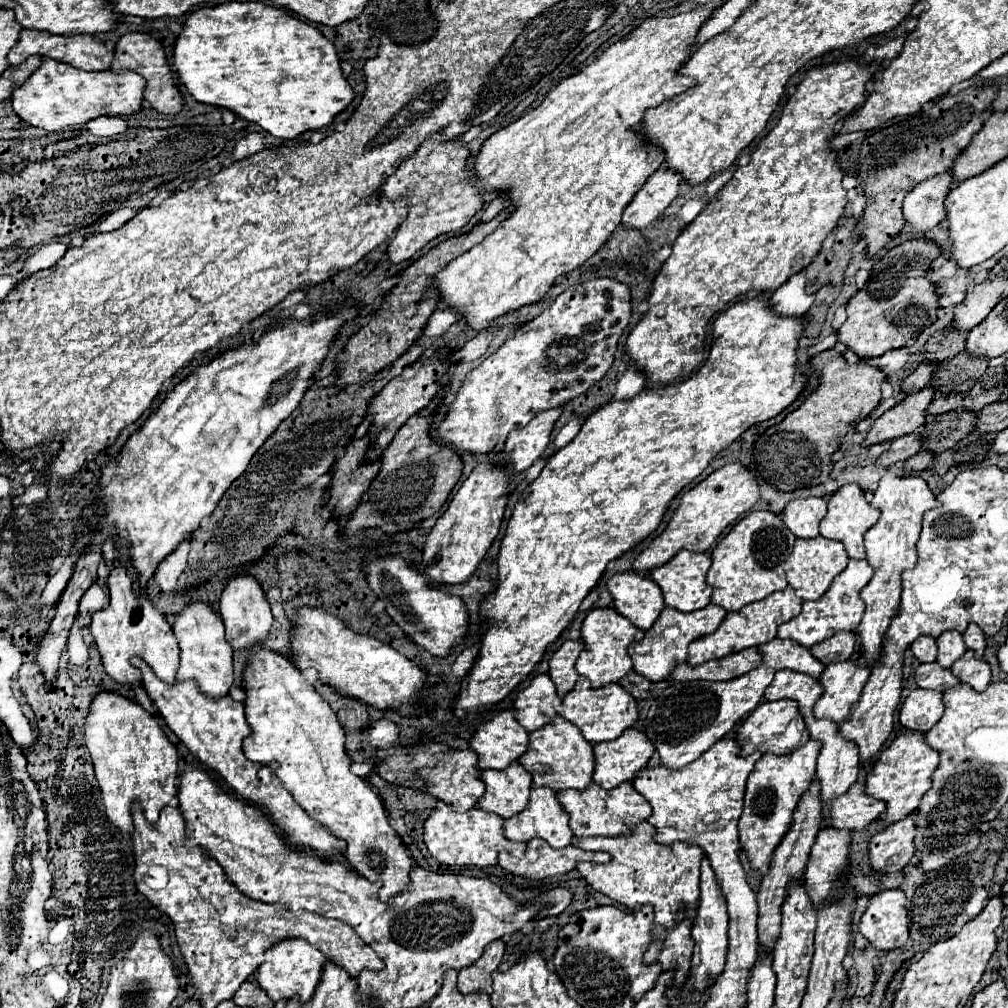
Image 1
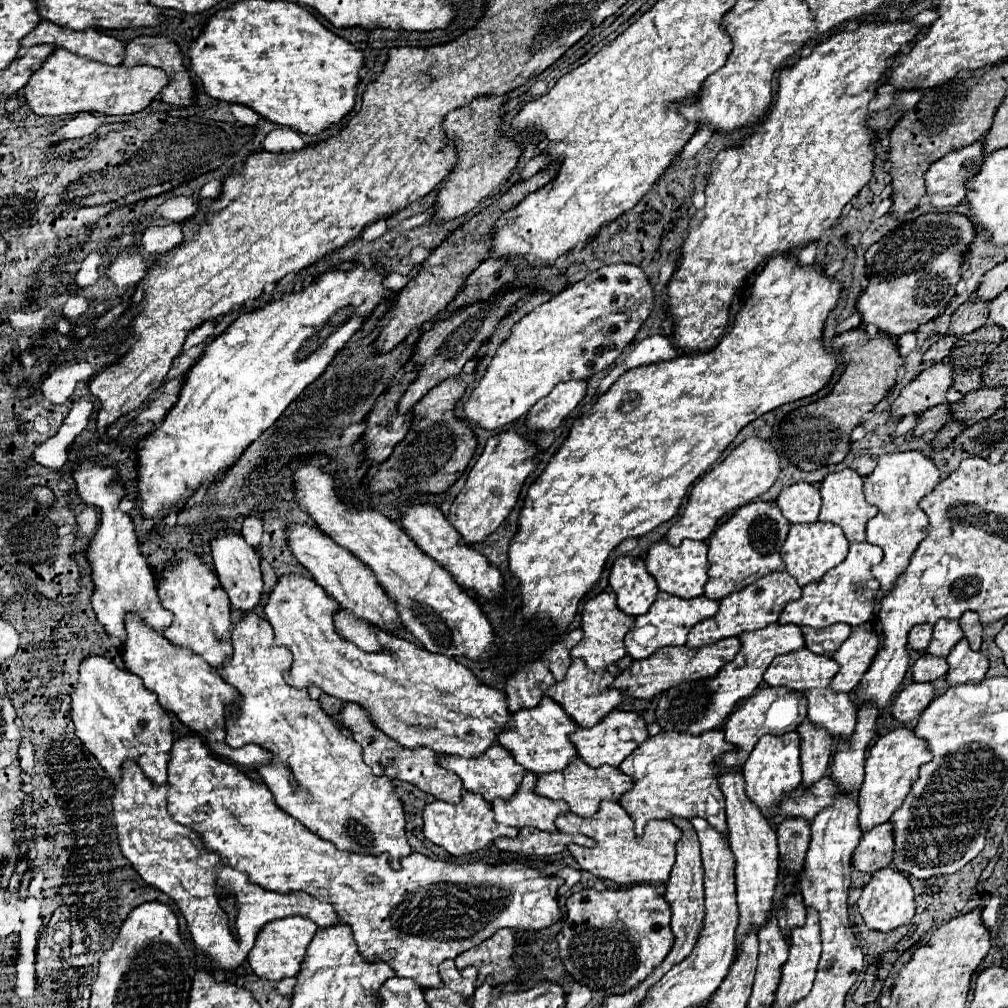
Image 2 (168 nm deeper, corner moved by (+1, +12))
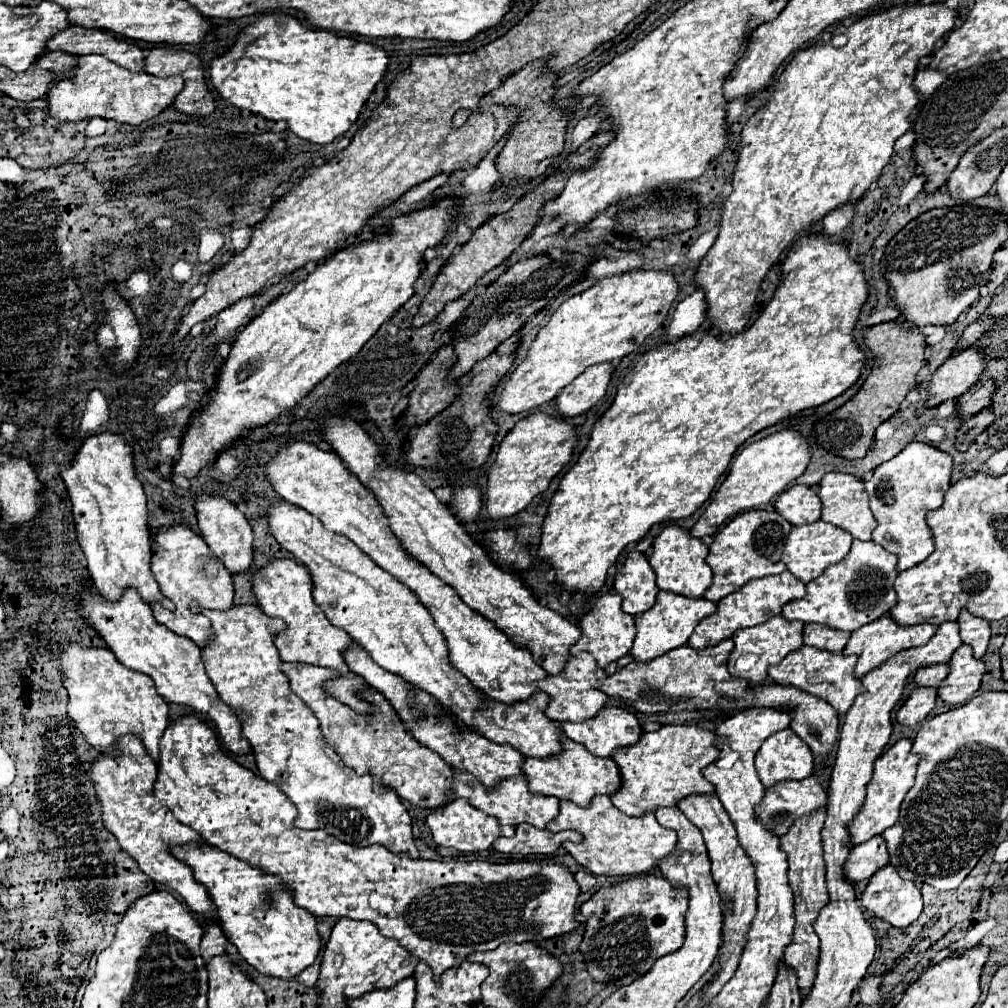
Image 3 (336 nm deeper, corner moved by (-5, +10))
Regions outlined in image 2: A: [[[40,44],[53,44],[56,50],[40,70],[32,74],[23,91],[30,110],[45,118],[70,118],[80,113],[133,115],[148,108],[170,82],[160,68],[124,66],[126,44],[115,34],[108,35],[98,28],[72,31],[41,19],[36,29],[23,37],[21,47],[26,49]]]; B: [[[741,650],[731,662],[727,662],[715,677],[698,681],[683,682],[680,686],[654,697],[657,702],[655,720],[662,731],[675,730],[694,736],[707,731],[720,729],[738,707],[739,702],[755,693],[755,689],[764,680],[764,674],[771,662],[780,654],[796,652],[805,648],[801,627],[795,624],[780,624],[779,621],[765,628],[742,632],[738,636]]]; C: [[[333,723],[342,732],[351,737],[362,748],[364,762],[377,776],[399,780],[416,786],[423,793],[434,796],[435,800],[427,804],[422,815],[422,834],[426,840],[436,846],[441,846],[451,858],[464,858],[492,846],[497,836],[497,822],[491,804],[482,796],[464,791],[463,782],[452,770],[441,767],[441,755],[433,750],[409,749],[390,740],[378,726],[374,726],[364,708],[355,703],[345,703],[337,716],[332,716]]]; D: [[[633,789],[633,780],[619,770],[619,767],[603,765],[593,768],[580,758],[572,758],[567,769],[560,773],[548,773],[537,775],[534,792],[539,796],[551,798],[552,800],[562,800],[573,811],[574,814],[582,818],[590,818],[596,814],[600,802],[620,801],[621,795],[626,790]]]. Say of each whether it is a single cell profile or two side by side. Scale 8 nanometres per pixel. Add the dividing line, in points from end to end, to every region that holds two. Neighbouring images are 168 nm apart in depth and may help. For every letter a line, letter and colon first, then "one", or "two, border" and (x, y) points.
A: two, border (56, 47), (64, 47), (74, 53), (103, 63), (122, 65)
B: one
C: two, border (464, 791), (456, 803), (435, 799)
D: one

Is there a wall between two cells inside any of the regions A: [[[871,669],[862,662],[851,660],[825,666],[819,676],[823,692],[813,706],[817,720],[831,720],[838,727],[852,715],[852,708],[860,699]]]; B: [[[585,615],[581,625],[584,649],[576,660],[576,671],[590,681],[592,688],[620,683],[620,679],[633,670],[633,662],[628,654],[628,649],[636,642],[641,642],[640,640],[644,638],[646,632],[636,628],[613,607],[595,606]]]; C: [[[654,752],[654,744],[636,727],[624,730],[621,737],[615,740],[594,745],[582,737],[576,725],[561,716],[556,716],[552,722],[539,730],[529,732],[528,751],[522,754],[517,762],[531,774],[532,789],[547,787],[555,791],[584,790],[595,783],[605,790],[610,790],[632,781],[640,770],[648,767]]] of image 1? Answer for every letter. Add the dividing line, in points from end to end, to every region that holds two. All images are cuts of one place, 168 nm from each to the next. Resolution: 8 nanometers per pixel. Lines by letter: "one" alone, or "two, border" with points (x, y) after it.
A: one
B: one
C: two, border (595, 745), (593, 747), (595, 761), (592, 775), (593, 782)

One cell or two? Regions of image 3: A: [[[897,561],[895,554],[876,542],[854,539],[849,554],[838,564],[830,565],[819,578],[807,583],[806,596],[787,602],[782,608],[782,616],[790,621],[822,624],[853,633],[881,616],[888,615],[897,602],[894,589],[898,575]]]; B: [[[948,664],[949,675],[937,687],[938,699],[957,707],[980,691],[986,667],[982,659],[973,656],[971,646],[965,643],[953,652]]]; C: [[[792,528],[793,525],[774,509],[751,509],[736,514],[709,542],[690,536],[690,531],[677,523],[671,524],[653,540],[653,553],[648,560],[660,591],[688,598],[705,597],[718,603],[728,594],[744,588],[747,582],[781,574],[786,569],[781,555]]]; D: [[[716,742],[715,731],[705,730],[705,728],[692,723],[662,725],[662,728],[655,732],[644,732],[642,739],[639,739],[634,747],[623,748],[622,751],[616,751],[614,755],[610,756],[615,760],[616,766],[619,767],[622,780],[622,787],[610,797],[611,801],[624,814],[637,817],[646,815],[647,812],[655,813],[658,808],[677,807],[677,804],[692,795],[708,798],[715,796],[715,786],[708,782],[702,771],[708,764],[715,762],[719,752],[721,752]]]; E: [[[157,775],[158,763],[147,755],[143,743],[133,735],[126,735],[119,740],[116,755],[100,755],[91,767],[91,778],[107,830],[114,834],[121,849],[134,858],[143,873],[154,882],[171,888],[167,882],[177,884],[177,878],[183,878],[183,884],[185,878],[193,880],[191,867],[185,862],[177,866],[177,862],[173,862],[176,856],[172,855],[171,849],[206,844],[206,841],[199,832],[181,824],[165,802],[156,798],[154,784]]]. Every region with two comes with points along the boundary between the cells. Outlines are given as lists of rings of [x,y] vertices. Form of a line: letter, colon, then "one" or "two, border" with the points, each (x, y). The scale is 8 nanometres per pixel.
A: one
B: one
C: two, border (709, 542), (705, 560), (712, 572), (712, 581), (706, 588), (704, 596)
D: one
E: one

